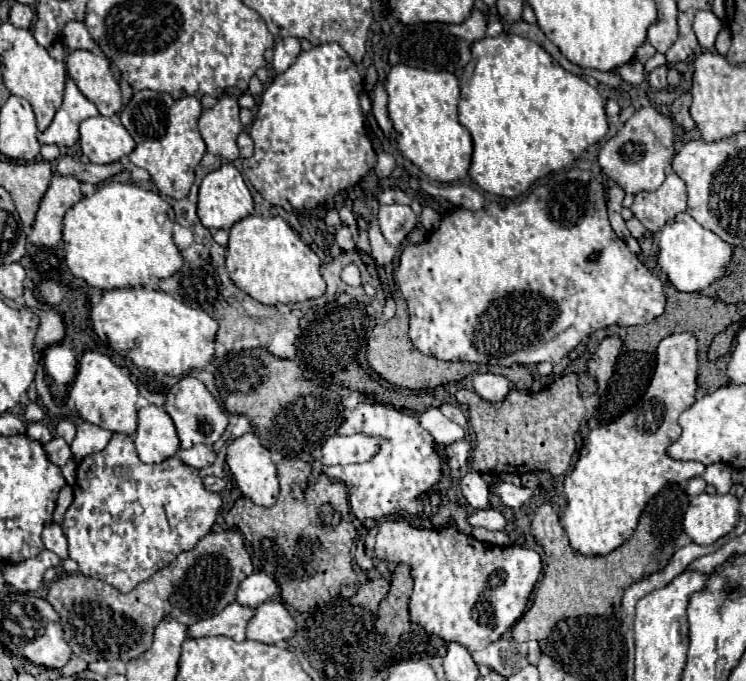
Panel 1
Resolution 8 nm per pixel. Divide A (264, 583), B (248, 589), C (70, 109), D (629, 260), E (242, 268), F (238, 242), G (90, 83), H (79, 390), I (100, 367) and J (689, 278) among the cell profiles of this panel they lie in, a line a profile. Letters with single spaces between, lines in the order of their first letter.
A B
C
D
E F
G
H I
J

